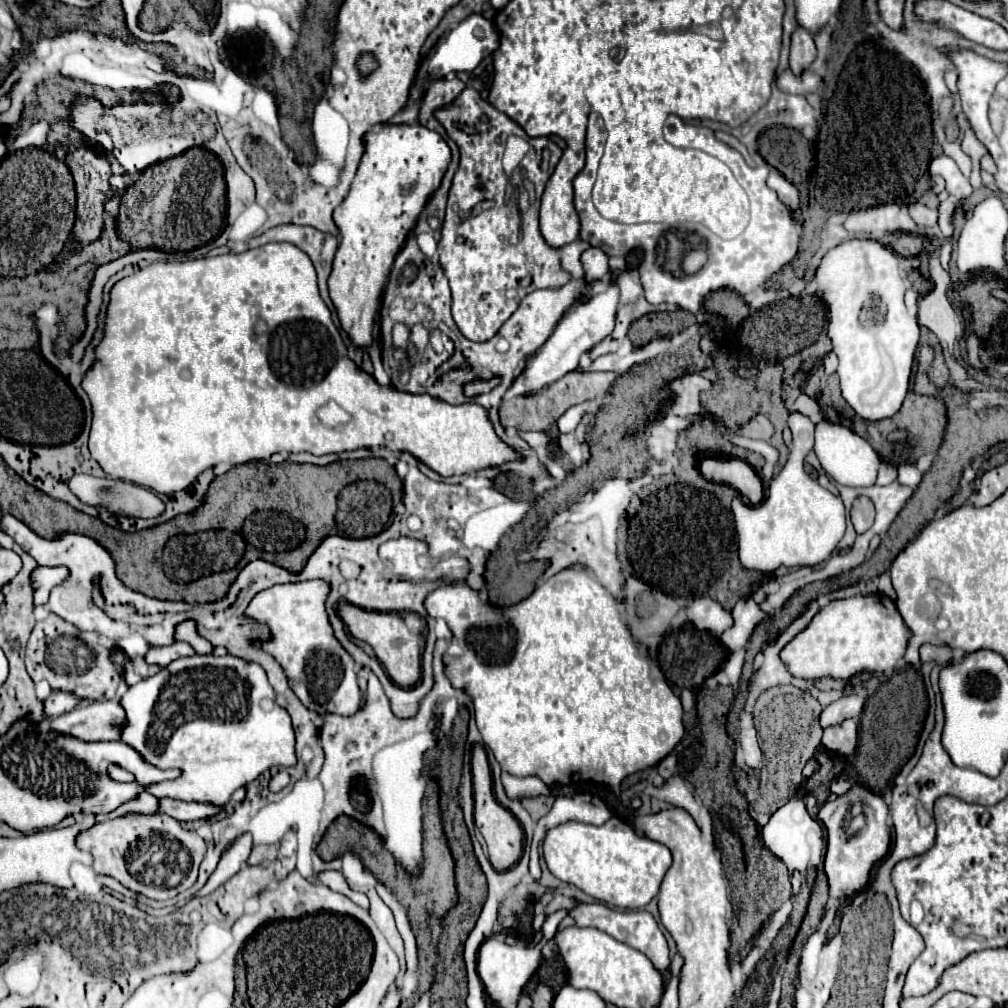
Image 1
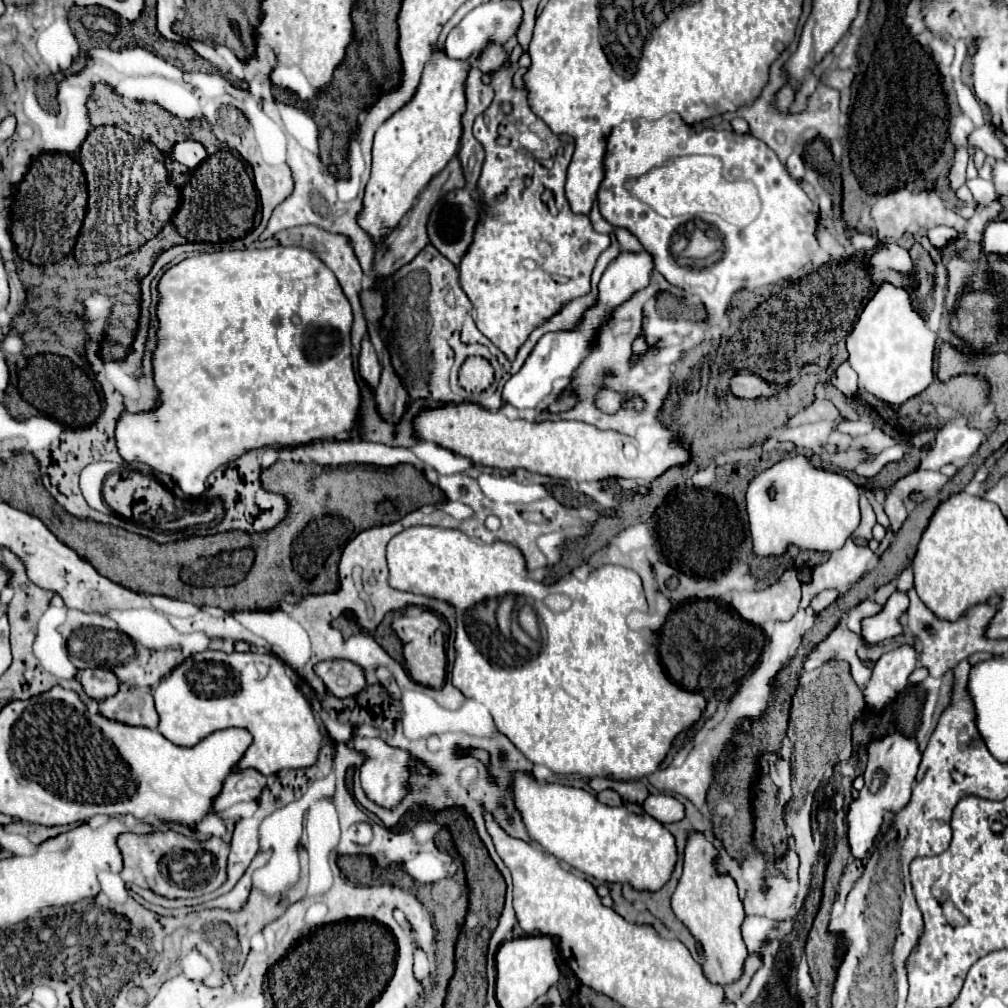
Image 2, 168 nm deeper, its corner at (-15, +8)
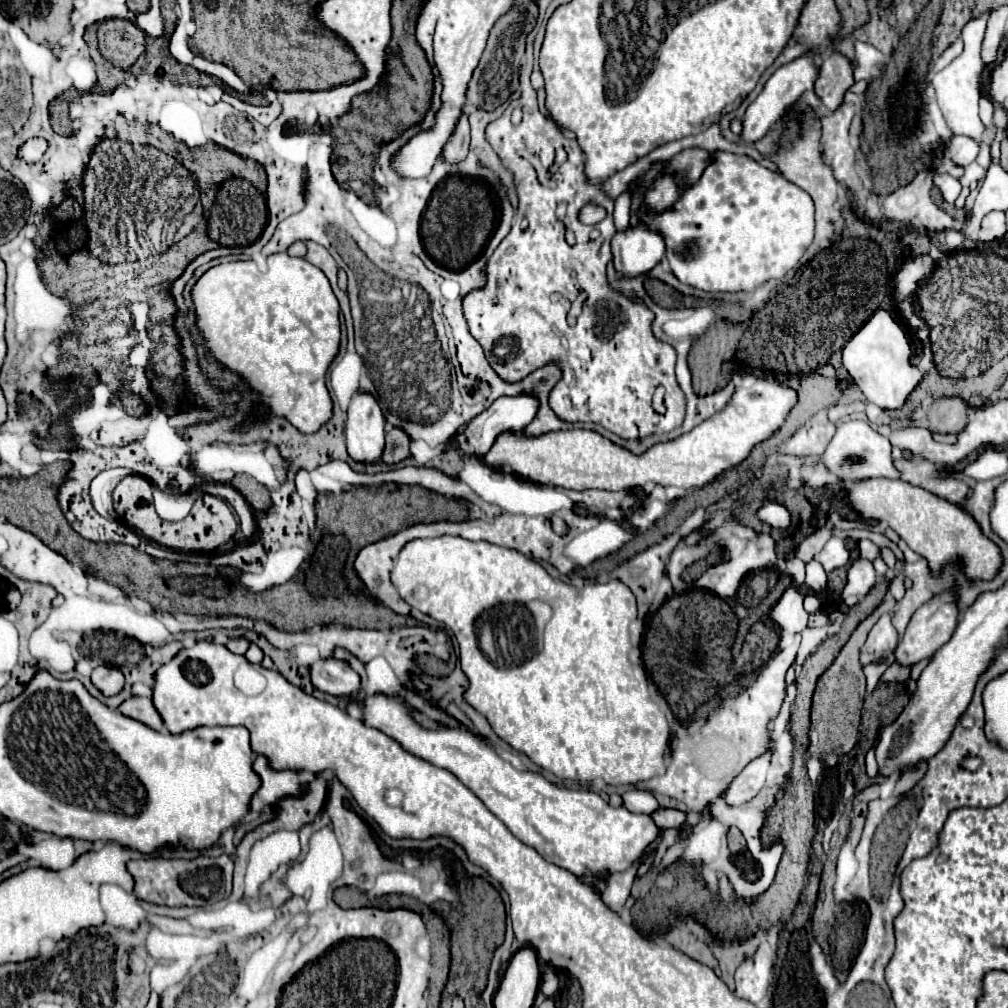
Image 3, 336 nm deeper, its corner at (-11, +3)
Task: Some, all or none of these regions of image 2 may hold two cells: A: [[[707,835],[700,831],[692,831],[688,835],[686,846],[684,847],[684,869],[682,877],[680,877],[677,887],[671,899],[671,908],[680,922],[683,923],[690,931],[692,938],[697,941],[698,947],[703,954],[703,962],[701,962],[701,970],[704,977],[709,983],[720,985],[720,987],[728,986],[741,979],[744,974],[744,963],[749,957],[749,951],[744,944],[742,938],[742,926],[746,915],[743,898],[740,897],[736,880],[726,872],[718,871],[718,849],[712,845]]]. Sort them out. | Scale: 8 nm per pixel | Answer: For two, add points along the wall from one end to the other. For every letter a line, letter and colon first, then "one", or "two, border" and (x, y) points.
A: one

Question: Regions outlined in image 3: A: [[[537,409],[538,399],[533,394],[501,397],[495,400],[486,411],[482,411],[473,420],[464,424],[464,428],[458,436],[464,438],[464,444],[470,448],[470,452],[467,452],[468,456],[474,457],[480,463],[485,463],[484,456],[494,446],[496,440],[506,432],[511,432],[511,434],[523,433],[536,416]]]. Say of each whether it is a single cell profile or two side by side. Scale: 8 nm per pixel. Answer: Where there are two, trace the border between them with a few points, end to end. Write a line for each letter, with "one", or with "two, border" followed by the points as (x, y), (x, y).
A: one

